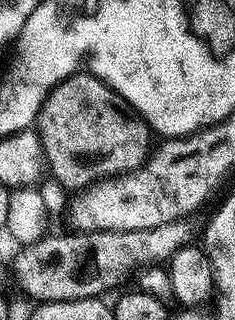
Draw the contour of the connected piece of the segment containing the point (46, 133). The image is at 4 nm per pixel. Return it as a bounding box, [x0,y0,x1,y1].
[35,71,150,191]

